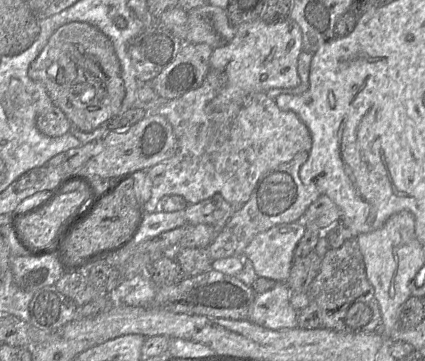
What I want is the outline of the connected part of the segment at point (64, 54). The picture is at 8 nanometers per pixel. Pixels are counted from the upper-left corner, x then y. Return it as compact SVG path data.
M71 22L58 28L31 63L28 76L43 85L53 104L83 132L109 123L122 111L125 85L112 41L96 26Z

